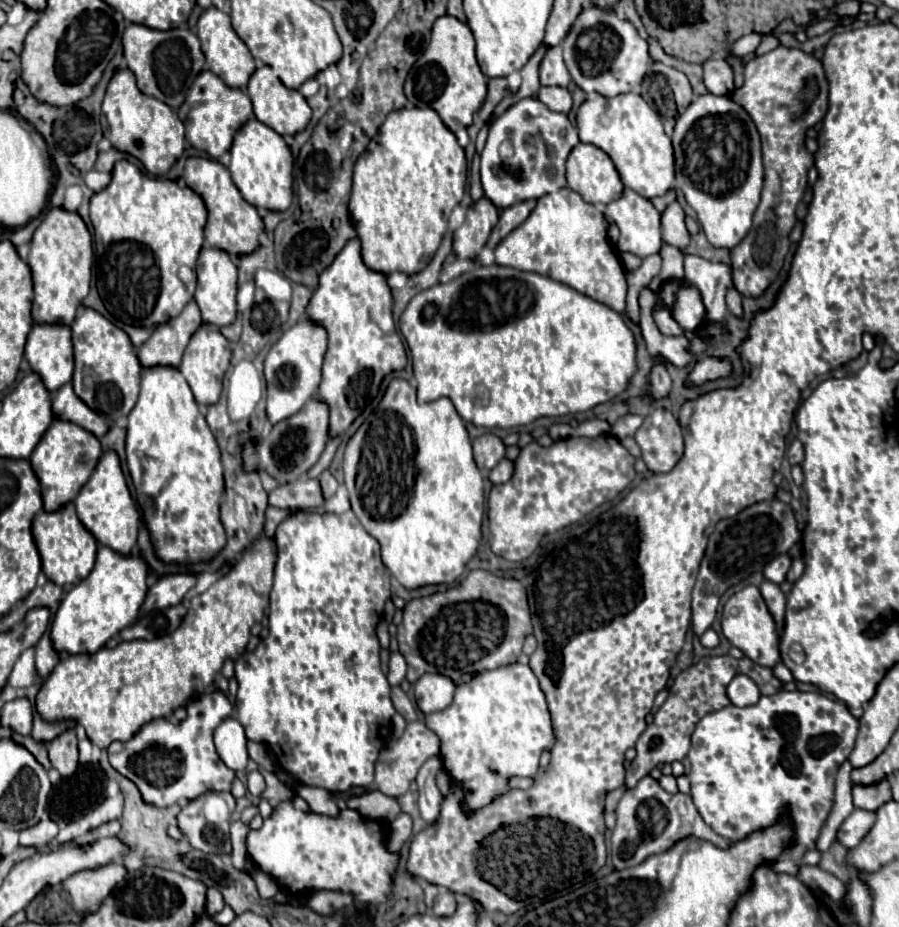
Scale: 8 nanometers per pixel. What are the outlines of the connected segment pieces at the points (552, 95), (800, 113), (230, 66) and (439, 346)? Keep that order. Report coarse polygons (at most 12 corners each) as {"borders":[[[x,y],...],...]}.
{"borders":[[[542,87],[538,99],[556,113],[570,113],[568,89]],[[776,47],[732,93],[758,127],[762,201],[730,251],[760,297],[790,249],[828,109],[822,63]],[[216,7],[198,19],[206,63],[228,87],[256,69],[248,47]],[[476,267],[400,317],[418,401],[508,429],[614,399],[620,313]]]}

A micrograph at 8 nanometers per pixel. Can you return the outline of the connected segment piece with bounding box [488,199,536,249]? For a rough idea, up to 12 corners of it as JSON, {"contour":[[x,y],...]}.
{"contour":[[536,199],[502,209],[488,247],[494,249],[536,207]]}

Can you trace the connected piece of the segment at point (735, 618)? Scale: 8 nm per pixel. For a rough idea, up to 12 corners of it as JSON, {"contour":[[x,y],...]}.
{"contour":[[758,587],[724,605],[722,633],[758,665],[780,661],[778,631]]}

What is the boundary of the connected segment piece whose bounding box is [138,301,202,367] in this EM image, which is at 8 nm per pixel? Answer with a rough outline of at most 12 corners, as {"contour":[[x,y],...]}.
{"contour":[[190,301],[138,349],[140,365],[178,367],[202,325]]}

